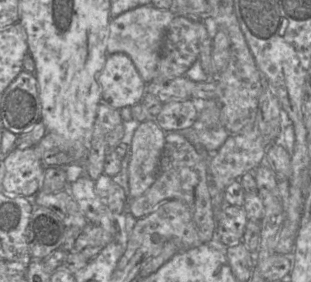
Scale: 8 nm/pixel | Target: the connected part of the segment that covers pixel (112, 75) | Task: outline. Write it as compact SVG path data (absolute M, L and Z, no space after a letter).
M125 53L107 55L99 83L101 101L117 110L138 104L146 93L147 83Z

